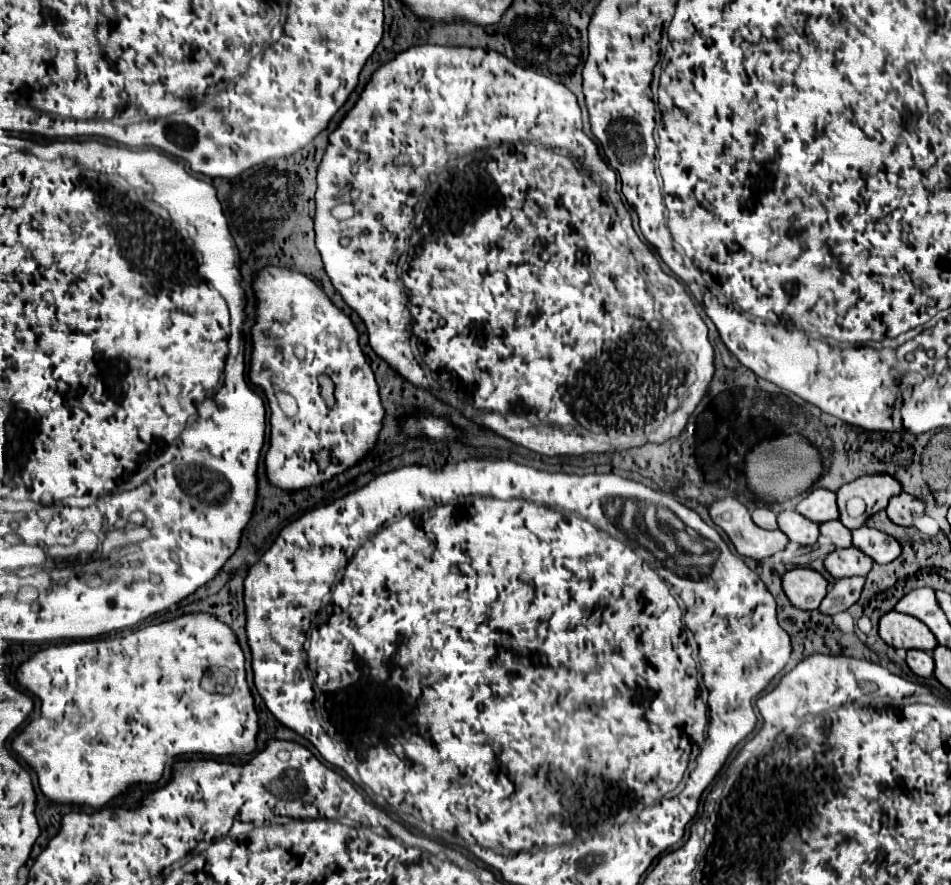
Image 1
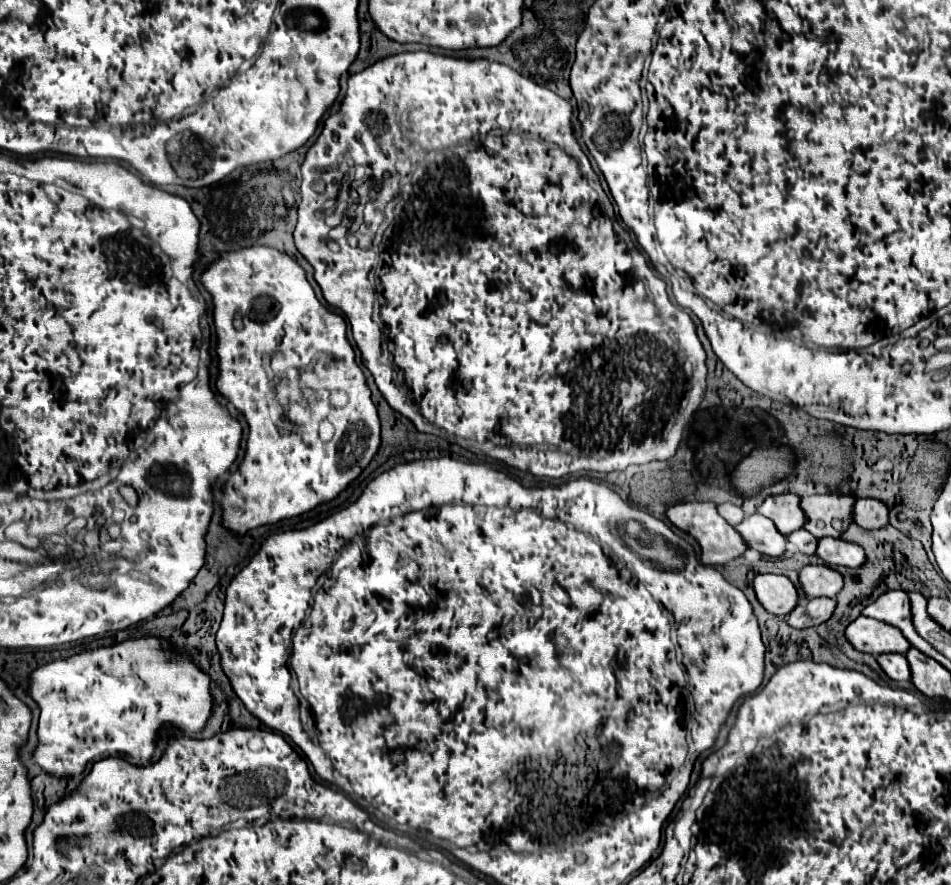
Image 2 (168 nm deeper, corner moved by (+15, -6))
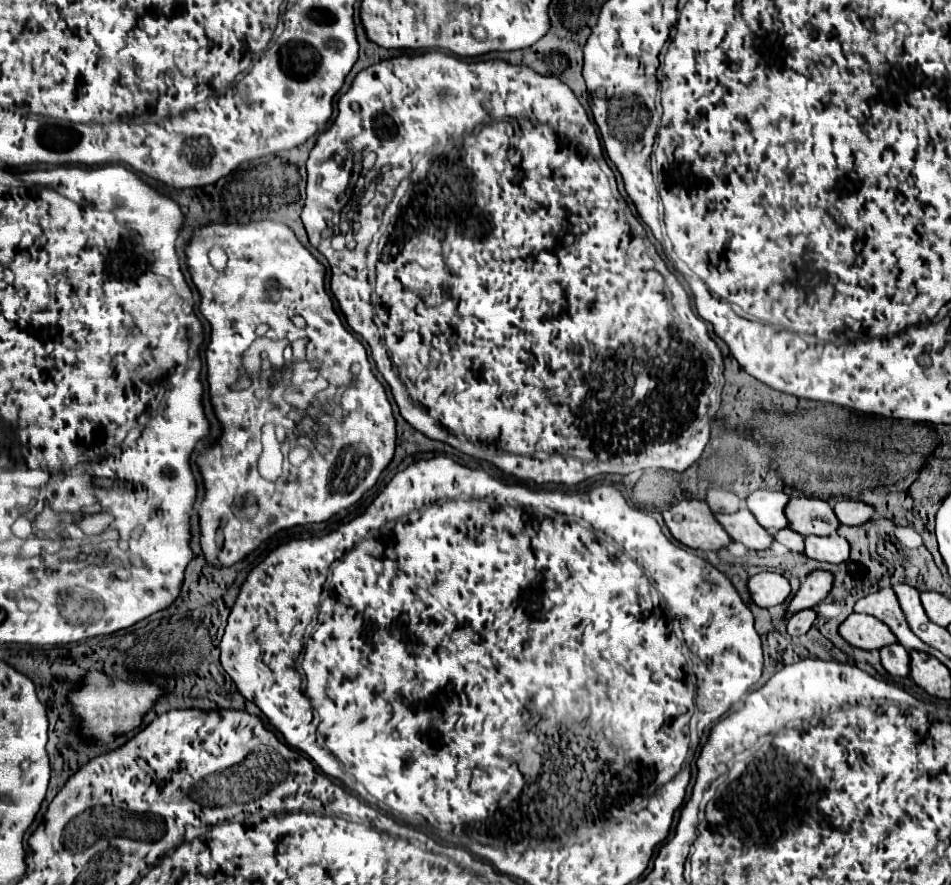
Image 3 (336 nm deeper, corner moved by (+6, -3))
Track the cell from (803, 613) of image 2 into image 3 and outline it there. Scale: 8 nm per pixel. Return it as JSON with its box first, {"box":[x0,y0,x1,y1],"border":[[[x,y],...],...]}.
{"box":[786,609,816,637],"border":[[[806,609],[804,613],[794,613],[794,615],[788,619],[788,623],[786,623],[786,631],[788,631],[788,635],[792,635],[792,637],[800,637],[800,635],[804,635],[804,633],[812,627],[814,621],[816,621],[814,609]]]}

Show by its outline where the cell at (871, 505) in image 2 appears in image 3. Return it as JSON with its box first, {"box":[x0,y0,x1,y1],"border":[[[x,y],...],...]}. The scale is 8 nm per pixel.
{"box":[832,501,874,525],"border":[[[838,501],[832,509],[842,525],[862,525],[874,515],[874,509],[862,501]]]}

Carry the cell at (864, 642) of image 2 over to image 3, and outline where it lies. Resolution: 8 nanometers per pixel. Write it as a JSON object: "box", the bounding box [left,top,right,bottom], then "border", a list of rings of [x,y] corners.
{"box":[838,615,894,649],"border":[[[848,615],[840,627],[838,633],[844,641],[848,641],[852,647],[858,649],[880,649],[882,645],[890,645],[894,643],[894,635],[890,633],[890,629],[886,629],[886,625],[882,625],[882,621],[870,617],[870,615]]]}

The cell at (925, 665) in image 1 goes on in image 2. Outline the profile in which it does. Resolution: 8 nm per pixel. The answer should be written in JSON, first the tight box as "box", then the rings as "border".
{"box":[877,654,911,680],"border":[[[881,654],[877,658],[885,674],[893,680],[911,680],[911,670],[907,664],[907,658],[903,654]]]}

